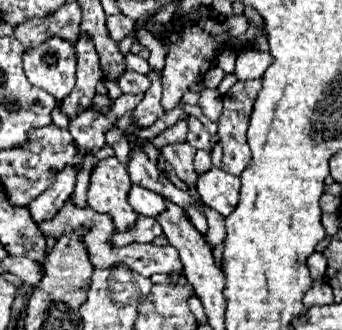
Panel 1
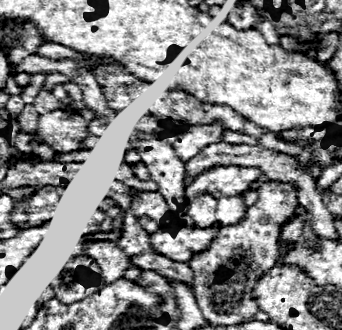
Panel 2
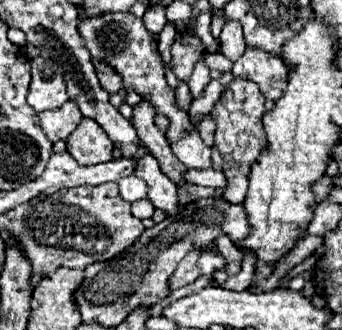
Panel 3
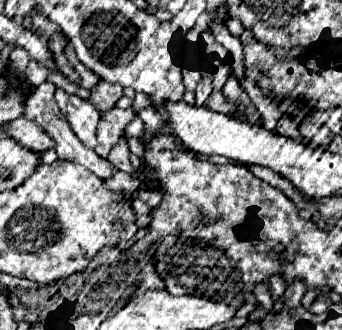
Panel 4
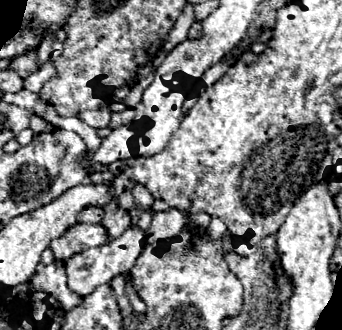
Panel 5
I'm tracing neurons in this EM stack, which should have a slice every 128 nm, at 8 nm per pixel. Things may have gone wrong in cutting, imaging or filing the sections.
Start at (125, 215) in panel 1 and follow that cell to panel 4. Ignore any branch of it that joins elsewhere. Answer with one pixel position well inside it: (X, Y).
(83, 115)

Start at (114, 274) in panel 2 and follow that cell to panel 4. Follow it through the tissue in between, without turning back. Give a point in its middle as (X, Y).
(28, 134)

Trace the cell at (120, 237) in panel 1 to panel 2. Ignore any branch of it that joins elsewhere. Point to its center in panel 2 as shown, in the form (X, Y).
(230, 210)

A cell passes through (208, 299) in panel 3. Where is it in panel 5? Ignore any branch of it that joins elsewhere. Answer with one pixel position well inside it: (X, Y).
(306, 241)

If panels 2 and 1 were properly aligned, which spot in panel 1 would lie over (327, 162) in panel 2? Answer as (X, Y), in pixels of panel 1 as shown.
(204, 303)

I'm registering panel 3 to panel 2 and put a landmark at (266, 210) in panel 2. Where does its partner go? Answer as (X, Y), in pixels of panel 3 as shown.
(146, 252)

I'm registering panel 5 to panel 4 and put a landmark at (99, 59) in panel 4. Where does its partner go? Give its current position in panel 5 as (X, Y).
(48, 199)

